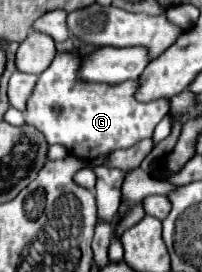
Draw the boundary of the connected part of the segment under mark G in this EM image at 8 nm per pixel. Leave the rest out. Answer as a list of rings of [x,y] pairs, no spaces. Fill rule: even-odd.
[[[78,52],[56,54],[52,64],[40,74],[34,92],[30,94],[26,104],[26,124],[38,128],[38,132],[46,136],[48,144],[60,144],[80,160],[92,162],[114,150],[130,148],[140,140],[150,138],[154,126],[168,112],[168,100],[156,100],[150,104],[136,102],[134,80],[120,84],[80,82],[76,70]]]

